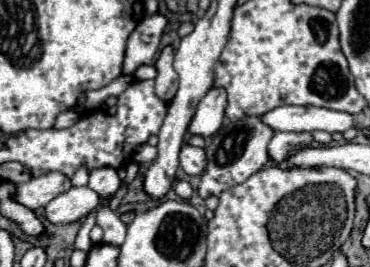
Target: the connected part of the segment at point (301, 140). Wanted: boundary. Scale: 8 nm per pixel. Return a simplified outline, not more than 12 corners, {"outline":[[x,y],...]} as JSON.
{"outline":[[274,133],[268,155],[280,163],[298,147],[312,143],[310,133]]}

